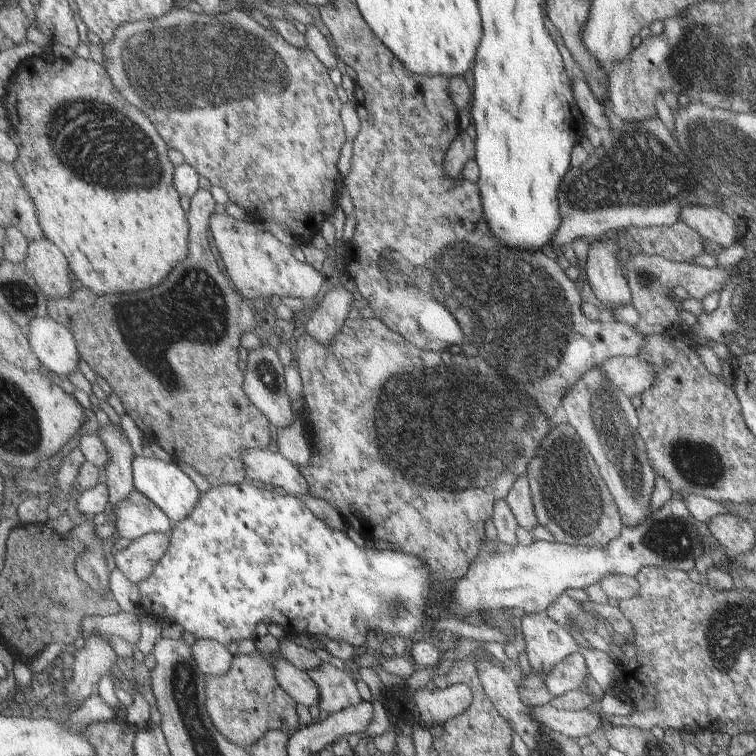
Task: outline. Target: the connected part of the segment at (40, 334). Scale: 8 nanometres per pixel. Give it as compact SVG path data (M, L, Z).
M51 315L47 317L35 317L29 323L30 343L35 351L36 357L44 368L51 375L63 376L63 374L71 374L77 370L79 366L79 350L75 344L75 338L71 334L68 326L55 320Z

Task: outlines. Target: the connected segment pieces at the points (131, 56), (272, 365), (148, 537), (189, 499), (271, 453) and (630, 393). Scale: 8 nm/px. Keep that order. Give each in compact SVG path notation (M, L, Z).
M173 8L164 16L153 18L152 21L129 21L121 25L115 36L103 46L103 66L111 74L112 81L124 94L130 103L140 108L156 125L159 134L168 145L175 148L186 158L186 163L209 180L211 186L219 186L227 193L233 194L233 202L248 210L259 212L259 192L281 192L285 194L285 228L294 237L296 245L307 243L311 232L319 230L319 224L335 210L337 206L337 156L343 144L343 124L339 120L339 100L335 96L335 88L327 78L327 67L313 54L309 47L303 47L303 52L295 48L285 48L285 38L282 32L267 30L253 18L253 14L243 9L233 9L231 12L209 14L194 13L191 9Z
M265 342L258 349L249 352L249 358L243 368L245 371L244 391L248 394L252 403L268 415L268 419L277 429L285 428L285 425L291 422L293 415L289 410L291 402L285 390L285 367L279 360L277 349L271 348Z
M154 532L139 537L118 552L114 552L116 568L131 582L140 583L149 578L154 566L169 550L172 534Z
M136 456L132 467L136 490L161 508L174 524L187 518L198 505L202 492L199 492L197 484L179 468L175 459L165 462L165 460Z
M274 446L267 449L247 448L242 452L242 459L248 480L260 480L266 486L283 489L287 495L300 497L311 494L311 486L297 466L285 460Z
M637 356L610 358L601 364L600 373L629 399L648 389L654 377L652 367Z

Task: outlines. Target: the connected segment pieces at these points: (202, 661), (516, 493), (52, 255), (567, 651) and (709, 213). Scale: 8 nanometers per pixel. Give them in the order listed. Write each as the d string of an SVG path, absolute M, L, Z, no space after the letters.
M213 639L196 641L192 645L194 663L203 676L225 676L231 672L234 656L224 644Z
M526 476L517 478L515 482L512 482L512 489L508 490L504 500L510 506L519 526L529 532L531 528L538 524L533 514L533 505L531 504Z
M47 237L29 242L26 269L49 299L68 297L73 292L67 255Z
M524 613L516 621L516 625L524 639L531 672L539 676L579 648L567 628L547 615Z
M714 204L681 205L678 220L695 230L701 240L710 240L722 248L736 242L736 228L731 217Z

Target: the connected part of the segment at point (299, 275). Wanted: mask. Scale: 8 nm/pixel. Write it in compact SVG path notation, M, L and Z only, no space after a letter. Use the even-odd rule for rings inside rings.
M227 213L213 214L210 229L216 238L218 249L226 272L233 279L235 286L249 299L262 298L303 298L315 301L317 292L327 286L328 279L322 278L306 261L297 261L289 251L290 248L277 241L268 231L261 230L256 220L237 219Z

